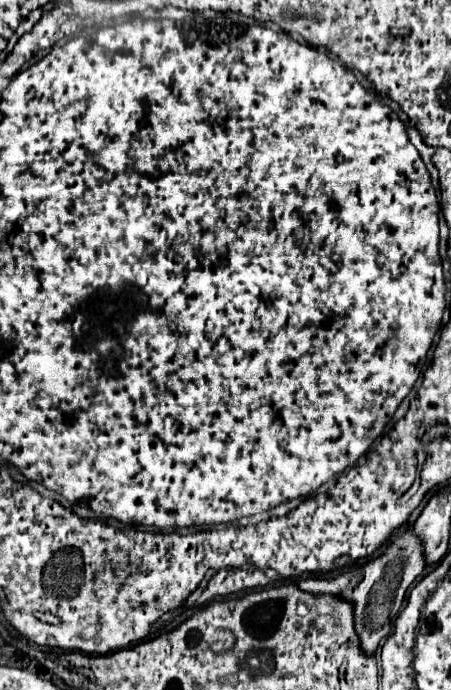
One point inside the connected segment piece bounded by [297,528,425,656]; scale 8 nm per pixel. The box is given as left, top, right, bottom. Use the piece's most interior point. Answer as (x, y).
(376, 590)

